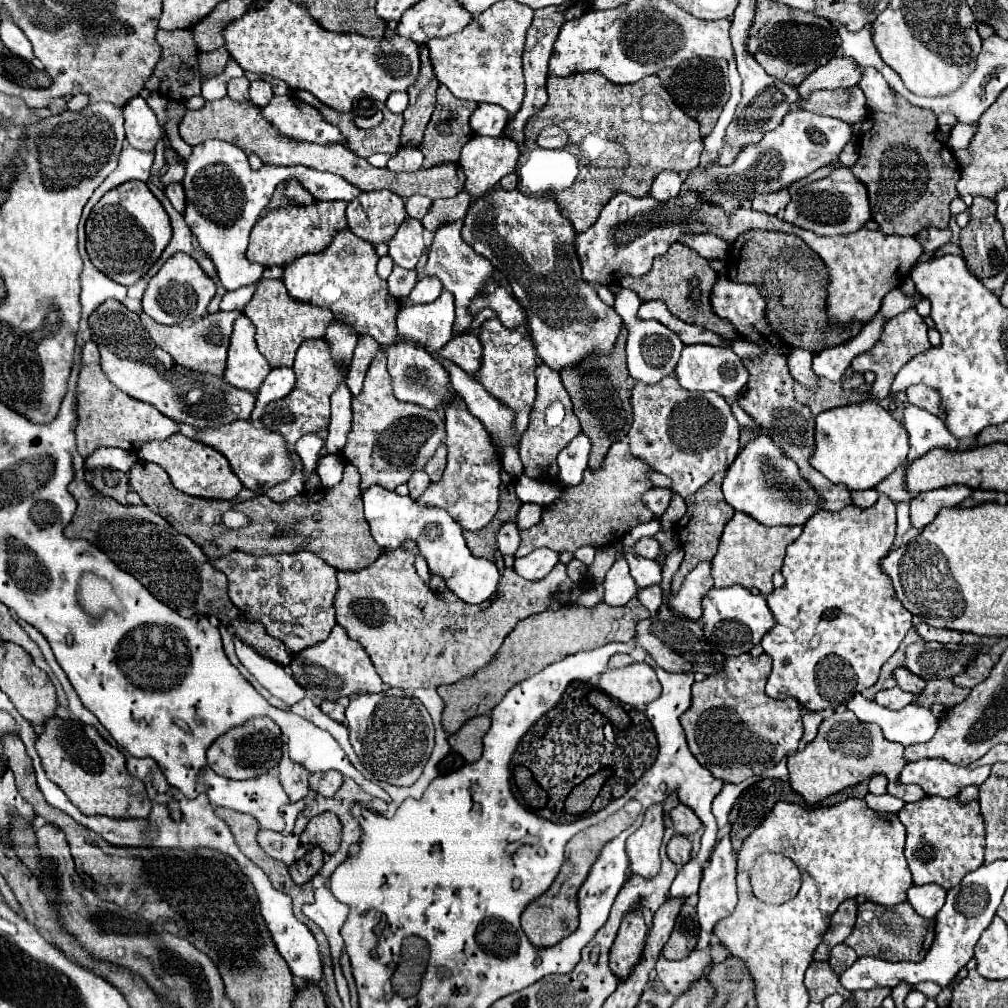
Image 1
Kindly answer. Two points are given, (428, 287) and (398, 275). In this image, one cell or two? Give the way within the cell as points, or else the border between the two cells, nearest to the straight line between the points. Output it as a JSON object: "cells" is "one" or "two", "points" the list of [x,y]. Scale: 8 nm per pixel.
{"cells":"two","points":[[398,301],[410,295],[412,289],[414,289],[414,287],[416,286],[418,279]]}

